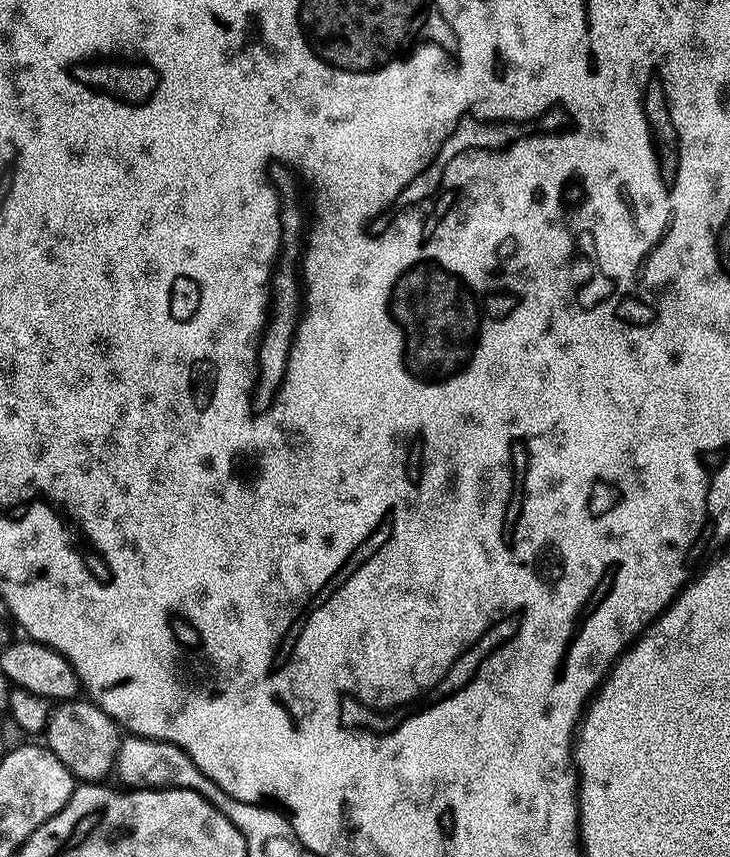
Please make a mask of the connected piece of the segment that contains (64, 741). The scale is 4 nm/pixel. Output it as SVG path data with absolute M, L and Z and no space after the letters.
M73 698L51 709L46 729L46 746L80 782L100 782L112 776L120 749L122 729L104 711L87 698Z

